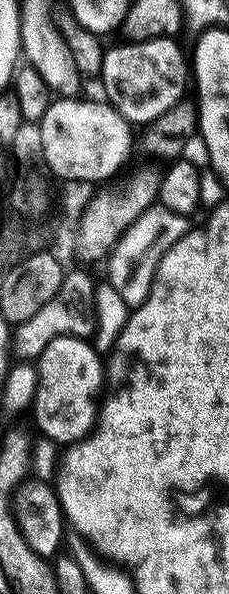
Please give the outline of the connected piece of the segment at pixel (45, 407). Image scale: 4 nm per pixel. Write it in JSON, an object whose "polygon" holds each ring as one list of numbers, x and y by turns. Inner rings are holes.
{"polygon":[[75,335,55,337,47,349,35,361,37,388,31,406,31,414,37,427,49,439,60,445,68,445,84,439,95,426,99,410,101,383,106,382,103,359,97,356,90,340]]}

